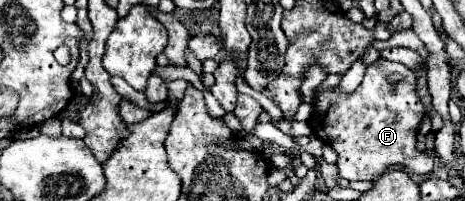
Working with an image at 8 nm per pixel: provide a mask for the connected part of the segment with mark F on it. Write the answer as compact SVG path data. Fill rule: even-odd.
M377 59L373 65L367 67L365 79L363 83L357 87L355 93L345 95L339 89L321 89L317 91L315 97L315 113L311 117L311 123L315 127L315 135L329 147L333 147L339 155L337 167L339 167L339 175L347 181L375 181L389 165L401 165L411 173L417 175L429 175L433 171L433 159L427 153L417 151L415 141L417 141L417 131L419 125L425 117L423 111L423 103L419 101L417 93L415 93L415 73L411 69L407 69L401 63L393 63L387 59ZM391 73L401 73L403 79L401 83L397 83L397 87L393 87L389 83L389 75Z

